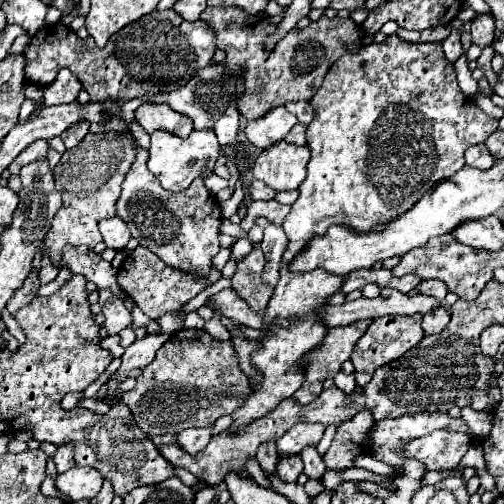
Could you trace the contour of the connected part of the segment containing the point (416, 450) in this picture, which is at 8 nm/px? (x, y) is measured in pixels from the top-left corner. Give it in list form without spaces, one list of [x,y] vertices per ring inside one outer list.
[[[434,431],[426,437],[406,441],[402,449],[406,457],[416,457],[418,461],[426,463],[430,471],[434,471],[434,469],[454,469],[470,445],[472,445],[470,435]]]

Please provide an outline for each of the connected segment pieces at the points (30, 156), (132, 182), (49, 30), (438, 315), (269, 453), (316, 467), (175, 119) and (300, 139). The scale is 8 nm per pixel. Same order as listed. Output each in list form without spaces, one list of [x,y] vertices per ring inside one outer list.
[[[36,141],[34,145],[28,145],[10,165],[8,165],[8,171],[10,173],[20,173],[20,169],[24,167],[24,165],[28,165],[28,163],[32,163],[32,161],[36,161],[36,159],[42,159],[42,157],[46,157],[46,151],[48,151],[48,143],[46,141]]]
[[[138,145],[136,159],[122,183],[116,215],[128,225],[132,237],[156,253],[166,265],[196,277],[208,277],[212,257],[220,251],[218,233],[222,211],[218,201],[208,193],[204,179],[194,179],[192,185],[180,193],[164,191],[158,185],[158,179],[146,167],[146,149]]]
[[[168,9],[168,11],[154,11],[150,13],[150,17],[140,17],[138,21],[134,21],[134,25],[126,25],[126,29],[120,29],[114,37],[110,37],[104,49],[98,49],[92,37],[88,37],[86,41],[80,39],[72,29],[68,29],[62,23],[44,25],[32,37],[28,49],[24,51],[26,55],[24,73],[26,81],[46,87],[54,81],[56,73],[62,67],[68,67],[80,79],[82,87],[88,91],[90,101],[106,101],[106,97],[110,97],[110,101],[130,101],[134,97],[142,97],[142,93],[168,93],[180,89],[182,85],[186,85],[186,81],[190,81],[190,77],[194,77],[194,73],[198,73],[198,69],[204,69],[210,63],[214,51],[216,51],[216,33],[214,29],[210,29],[210,25],[206,25],[206,21],[194,21],[194,23],[184,21],[182,17],[178,17],[178,13],[174,13],[174,9]]]
[[[438,307],[434,309],[432,313],[424,315],[424,321],[422,321],[422,329],[426,335],[438,335],[446,329],[446,325],[450,323],[450,315],[444,307]]]
[[[264,441],[262,447],[258,447],[256,459],[260,463],[260,467],[266,473],[276,473],[276,461],[278,461],[278,453],[276,453],[276,445],[272,441]]]
[[[306,447],[302,449],[302,461],[304,461],[304,473],[310,477],[310,479],[322,479],[326,467],[322,465],[322,457],[318,455],[316,447]]]
[[[154,103],[140,105],[140,109],[136,109],[136,119],[146,129],[146,133],[164,129],[178,137],[188,137],[194,129],[190,117],[170,109],[170,105],[154,105]]]
[[[296,123],[290,133],[284,137],[286,143],[292,143],[292,145],[306,145],[306,125],[302,123]]]

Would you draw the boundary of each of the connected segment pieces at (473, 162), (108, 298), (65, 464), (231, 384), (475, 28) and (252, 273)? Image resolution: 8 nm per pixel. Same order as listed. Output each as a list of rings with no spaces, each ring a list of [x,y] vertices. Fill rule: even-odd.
[[[472,145],[470,149],[466,149],[464,157],[466,157],[466,165],[476,169],[490,169],[494,165],[494,157],[486,149],[486,145]]]
[[[108,289],[100,291],[100,307],[104,313],[104,327],[108,331],[108,335],[116,335],[120,329],[132,325],[132,315],[130,311],[124,307],[122,299],[112,295]]]
[[[70,443],[56,445],[54,461],[56,461],[56,471],[58,473],[64,473],[64,471],[72,469],[74,467],[74,445],[70,445]]]
[[[180,329],[158,349],[156,359],[142,369],[138,385],[122,395],[136,425],[146,435],[180,433],[188,427],[212,425],[218,417],[230,415],[248,393],[248,379],[238,369],[232,343],[212,339],[204,329]]]
[[[492,13],[476,15],[476,19],[472,21],[472,29],[470,29],[472,43],[476,43],[480,47],[488,47],[494,39],[494,23],[496,23],[496,19]]]
[[[254,249],[248,257],[244,257],[238,263],[238,269],[232,277],[234,291],[244,301],[248,301],[250,307],[256,311],[264,311],[264,307],[268,305],[268,301],[272,297],[272,289],[268,285],[264,285],[260,279],[264,263],[266,263],[266,259],[264,259],[262,249]]]

